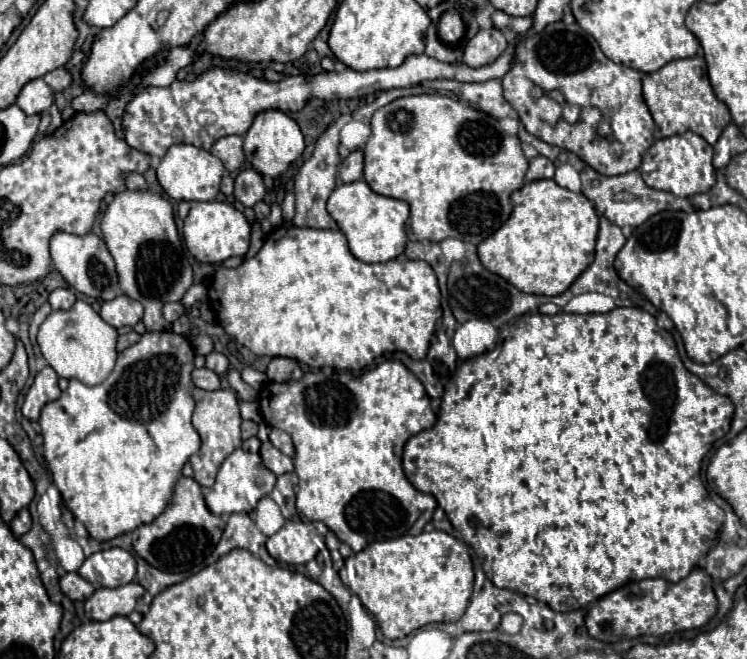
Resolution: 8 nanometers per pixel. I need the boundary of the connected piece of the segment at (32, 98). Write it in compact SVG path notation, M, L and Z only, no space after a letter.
M39 77L39 79L33 79L29 81L21 93L17 95L17 101L15 101L27 115L35 115L35 113L41 113L45 109L51 107L53 103L53 91L51 87Z

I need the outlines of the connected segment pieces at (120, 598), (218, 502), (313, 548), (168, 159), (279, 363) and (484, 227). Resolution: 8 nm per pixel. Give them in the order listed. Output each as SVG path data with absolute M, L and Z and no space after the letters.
M135 581L115 587L115 589L99 587L85 601L85 615L87 619L93 619L93 621L107 621L115 615L129 615L143 593L145 589Z
M235 449L219 467L219 473L215 477L215 485L209 489L209 493L205 495L205 503L207 507L215 513L215 515L223 515L223 513L249 513L255 509L257 501L265 495L271 493L273 485L275 485L277 477L275 473L271 473L269 469L265 469L265 465L261 463L259 453L249 453L243 449Z
M289 519L275 535L267 539L269 555L283 565L301 565L311 561L325 543L313 523Z
M173 145L173 147L169 147L165 157L157 165L157 179L163 187L163 191L175 201L213 201L215 195L219 193L219 183L221 183L223 171L225 171L223 163L215 155L211 155L209 151L197 149L195 145Z
M273 357L267 365L269 381L297 381L303 375L299 363L289 357Z
M411 95L395 99L371 117L371 137L365 145L367 185L385 197L403 199L411 207L407 233L413 241L443 241L447 237L465 243L481 243L495 233L511 215L511 193L523 187L527 159L521 141L507 135L499 121L487 113L475 111L459 99L447 95Z

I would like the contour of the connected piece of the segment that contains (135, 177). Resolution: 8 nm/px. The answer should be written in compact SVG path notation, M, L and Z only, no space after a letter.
M131 173L131 175L127 177L127 189L129 189L129 191L147 191L147 183L145 183L143 175Z

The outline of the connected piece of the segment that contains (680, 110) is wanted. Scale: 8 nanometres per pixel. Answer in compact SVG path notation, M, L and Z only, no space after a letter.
M701 55L675 59L659 71L643 75L643 97L659 127L661 137L693 131L713 145L719 139L725 125L731 123L729 107L715 97L707 77L707 65Z

